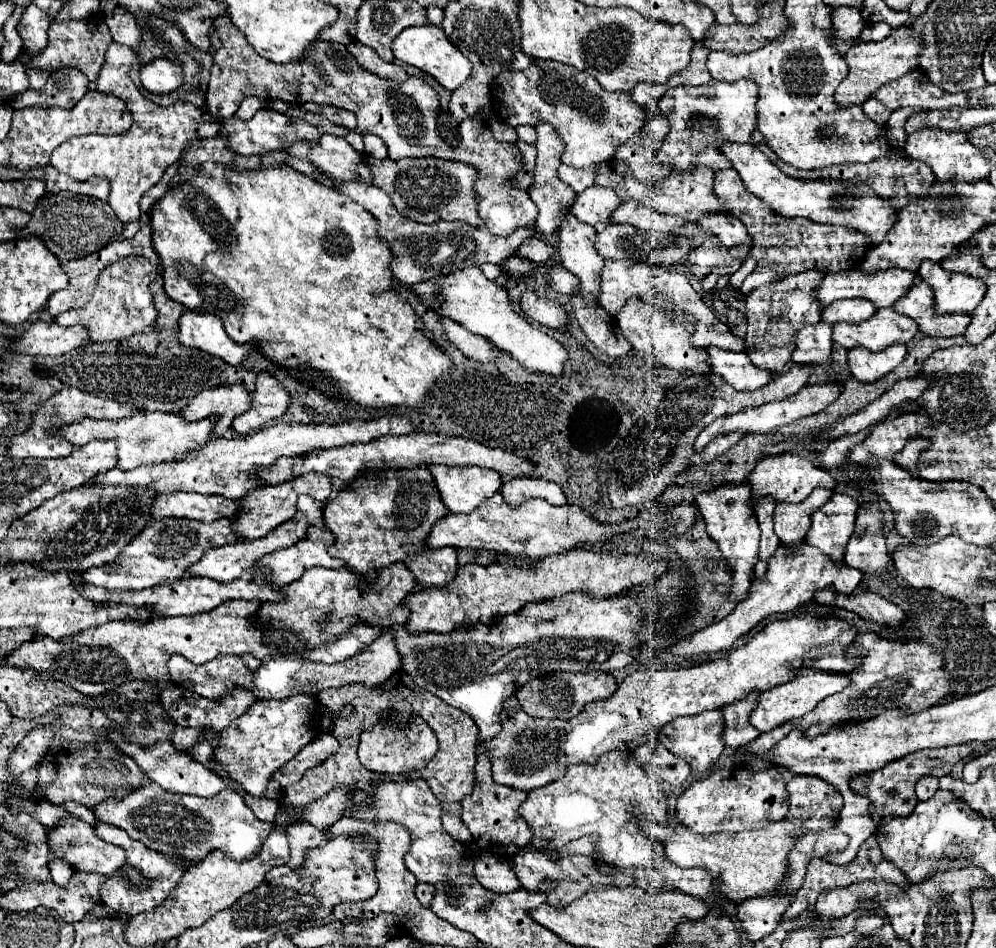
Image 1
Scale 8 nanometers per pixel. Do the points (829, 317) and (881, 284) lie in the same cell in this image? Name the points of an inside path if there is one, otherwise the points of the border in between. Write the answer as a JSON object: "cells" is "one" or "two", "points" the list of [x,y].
{"cells":"two","points":[[823,307],[827,307],[833,304],[834,301],[842,299],[862,298],[871,301],[871,304],[874,304],[874,307],[877,309]]}

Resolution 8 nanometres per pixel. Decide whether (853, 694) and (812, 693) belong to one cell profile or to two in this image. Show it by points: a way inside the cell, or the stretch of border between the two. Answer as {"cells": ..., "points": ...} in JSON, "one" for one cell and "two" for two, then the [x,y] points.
{"cells":"two","points":[[801,719],[810,711],[813,711],[820,704],[820,701],[842,692],[848,685],[851,685],[852,678],[849,674]]}

